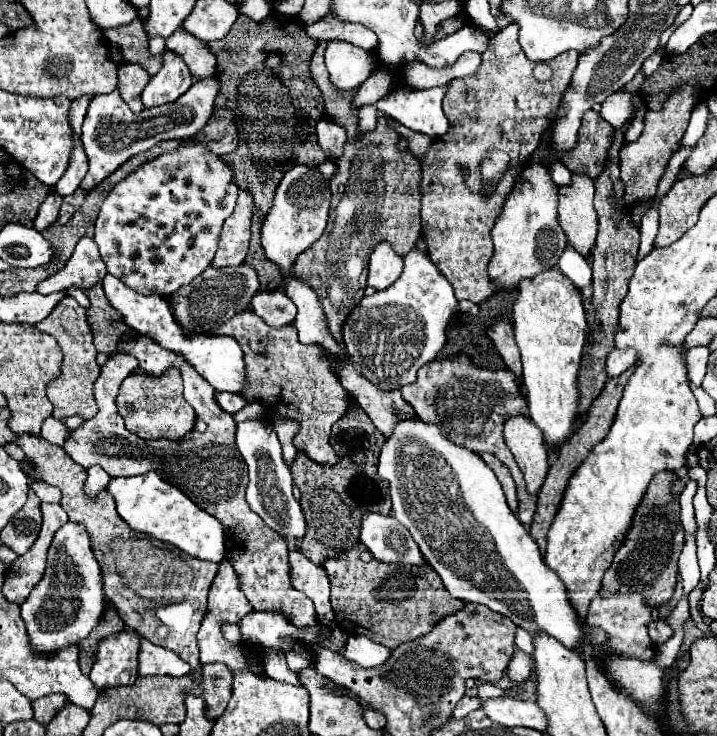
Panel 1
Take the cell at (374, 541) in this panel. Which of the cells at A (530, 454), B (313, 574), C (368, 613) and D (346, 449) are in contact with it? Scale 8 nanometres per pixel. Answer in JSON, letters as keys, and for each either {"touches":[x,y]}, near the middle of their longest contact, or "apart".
{"A":"apart","B":"apart","C":{"touches":[398,562]},"D":{"touches":[362,517]}}

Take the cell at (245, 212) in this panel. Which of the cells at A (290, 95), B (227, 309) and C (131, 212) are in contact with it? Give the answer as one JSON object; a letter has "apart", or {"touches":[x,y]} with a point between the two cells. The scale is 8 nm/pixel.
{"A":{"touches":[250,221]},"B":{"touches":[226,266]},"C":{"touches":[222,227]}}

